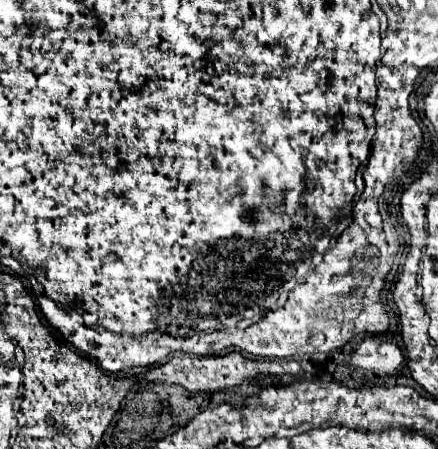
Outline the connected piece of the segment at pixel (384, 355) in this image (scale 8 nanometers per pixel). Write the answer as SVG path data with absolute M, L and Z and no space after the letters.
M366 338L354 352L352 362L358 368L370 370L374 374L386 376L402 364L402 352L392 342L380 342L376 338Z

